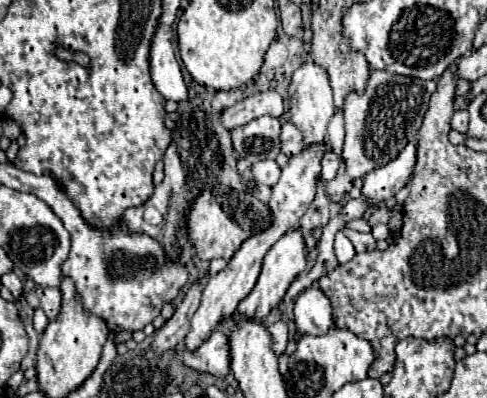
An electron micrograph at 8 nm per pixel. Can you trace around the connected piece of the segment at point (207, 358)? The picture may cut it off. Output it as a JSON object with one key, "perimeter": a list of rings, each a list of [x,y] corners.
{"perimeter":[[[215,328],[211,336],[193,352],[187,348],[181,348],[179,358],[185,366],[199,370],[199,372],[209,372],[213,376],[227,376],[229,374],[229,346],[227,346],[227,336],[223,328]]]}

